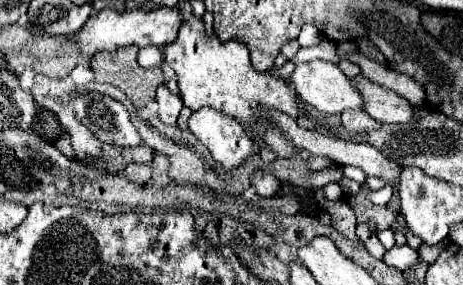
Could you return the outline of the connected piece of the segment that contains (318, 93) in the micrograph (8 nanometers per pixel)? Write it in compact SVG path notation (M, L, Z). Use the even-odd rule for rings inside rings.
M308 61L308 63L300 63L296 65L296 71L290 75L290 81L294 83L294 89L298 93L298 97L316 107L320 113L342 113L346 109L362 109L364 107L364 99L362 93L356 89L354 79L346 77L338 65L334 63L326 63L326 61Z

